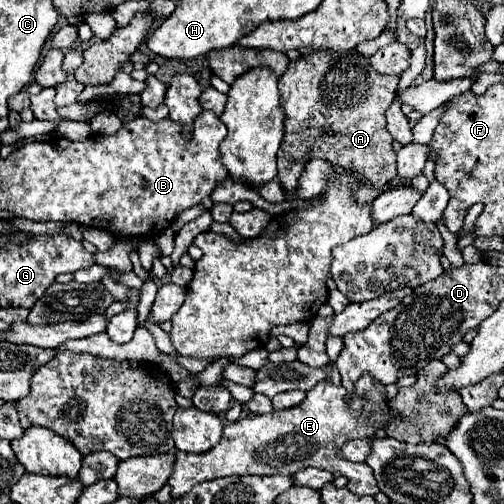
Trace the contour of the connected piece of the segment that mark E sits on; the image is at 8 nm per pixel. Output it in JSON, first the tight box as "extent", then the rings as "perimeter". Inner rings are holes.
{"extent":[169,374,389,497],"perimeter":[[[364,374],[356,383],[355,392],[351,397],[347,397],[345,387],[335,385],[331,381],[321,381],[313,387],[313,391],[307,391],[305,401],[301,401],[297,407],[285,409],[285,411],[273,411],[269,415],[251,415],[247,419],[229,423],[223,429],[223,439],[207,453],[183,453],[177,451],[177,461],[175,461],[175,469],[173,475],[169,479],[169,485],[173,487],[171,495],[173,497],[181,497],[185,493],[189,493],[197,483],[201,481],[211,481],[217,477],[227,477],[227,475],[293,475],[299,469],[305,467],[319,467],[325,469],[329,473],[337,475],[345,475],[349,479],[351,491],[355,495],[377,495],[379,487],[375,483],[375,477],[369,469],[369,465],[361,465],[361,463],[347,463],[341,457],[337,457],[339,449],[343,443],[347,443],[349,439],[369,439],[373,437],[379,429],[383,429],[389,421],[389,407],[387,407],[387,391],[385,385],[379,381],[373,381],[373,377]]]}

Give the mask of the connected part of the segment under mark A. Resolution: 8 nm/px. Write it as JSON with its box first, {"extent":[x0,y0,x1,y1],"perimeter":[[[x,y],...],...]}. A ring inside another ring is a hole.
{"extent":[277,49,399,193],"perimeter":[[[317,49],[297,61],[291,61],[287,71],[279,77],[279,89],[281,89],[281,103],[283,103],[283,109],[285,109],[285,135],[283,135],[283,143],[279,147],[279,153],[277,153],[277,167],[279,167],[279,183],[283,185],[283,189],[287,193],[293,193],[295,187],[297,187],[297,179],[303,171],[303,165],[311,159],[311,157],[321,157],[321,159],[329,159],[335,167],[339,169],[351,169],[351,171],[359,171],[369,183],[373,189],[383,189],[387,181],[395,179],[397,177],[397,165],[395,165],[395,151],[391,147],[393,143],[393,137],[389,135],[389,131],[385,129],[385,111],[389,109],[389,105],[393,103],[395,99],[395,91],[397,91],[397,83],[399,83],[399,77],[397,75],[383,75],[383,73],[377,73],[371,65],[369,65],[369,59],[363,57],[363,55],[357,55],[357,51],[327,51],[327,49]]]}

